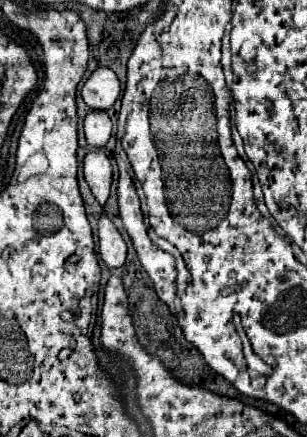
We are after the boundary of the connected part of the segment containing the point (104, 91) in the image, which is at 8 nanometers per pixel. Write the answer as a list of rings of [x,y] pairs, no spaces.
[[[99,67],[83,85],[81,94],[92,110],[108,110],[119,99],[119,79],[109,67]]]

